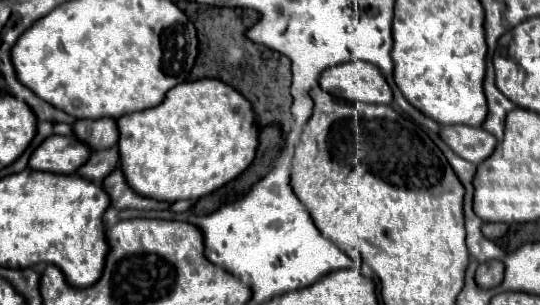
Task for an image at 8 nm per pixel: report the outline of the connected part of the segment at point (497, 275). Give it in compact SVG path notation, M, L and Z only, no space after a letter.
M493 259L489 263L481 263L475 275L475 281L479 287L489 289L489 287L497 287L503 281L503 273L505 273L505 265L499 259Z

